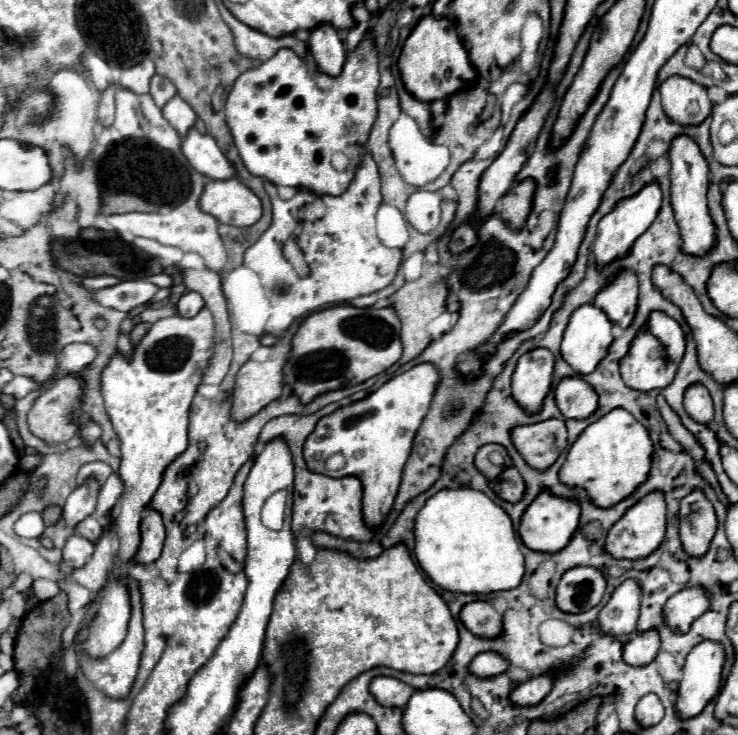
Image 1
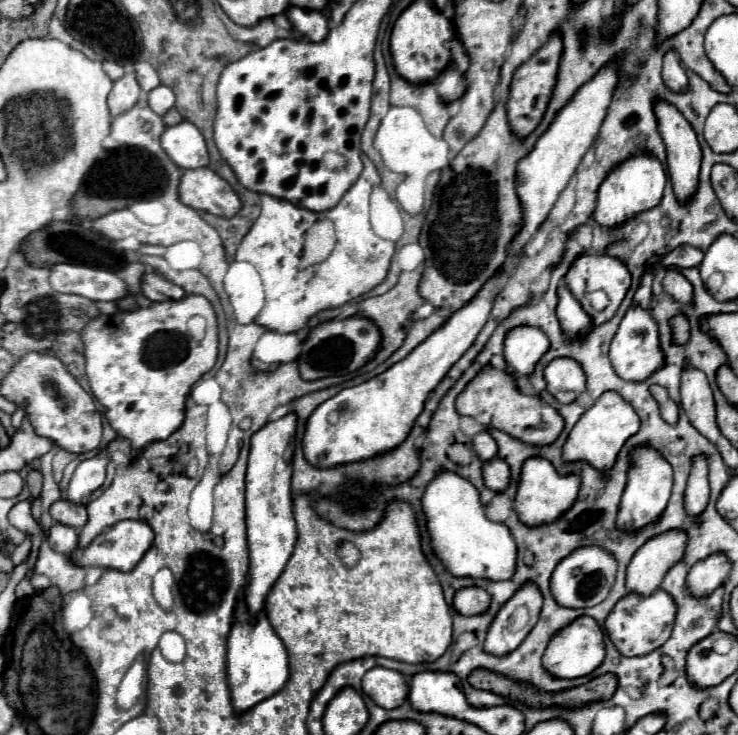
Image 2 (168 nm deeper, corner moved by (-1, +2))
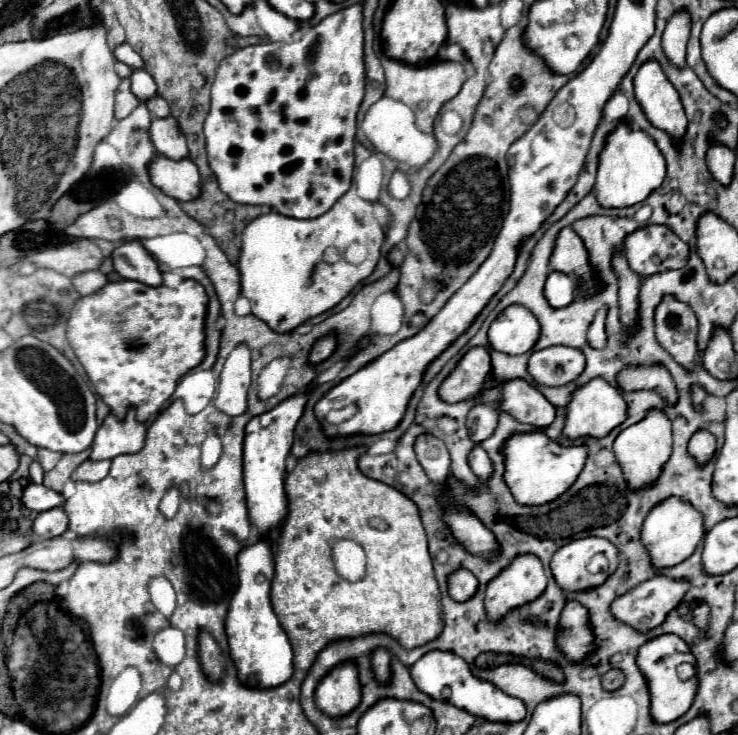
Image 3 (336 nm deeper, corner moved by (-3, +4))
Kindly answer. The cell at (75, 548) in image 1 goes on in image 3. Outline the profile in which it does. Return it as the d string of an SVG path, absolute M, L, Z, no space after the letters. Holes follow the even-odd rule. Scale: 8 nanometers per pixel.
M51 508L47 512L41 512L35 520L33 520L33 532L41 538L41 540L51 540L57 536L63 536L69 528L69 520L63 508Z

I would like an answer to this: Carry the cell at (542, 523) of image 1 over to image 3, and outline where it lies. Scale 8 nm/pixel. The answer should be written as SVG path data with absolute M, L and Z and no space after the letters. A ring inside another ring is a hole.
M529 432L529 434L515 434L507 440L505 454L505 482L513 494L513 498L523 506L541 506L559 498L581 474L587 448L585 446L559 446L557 442L549 440L543 432Z

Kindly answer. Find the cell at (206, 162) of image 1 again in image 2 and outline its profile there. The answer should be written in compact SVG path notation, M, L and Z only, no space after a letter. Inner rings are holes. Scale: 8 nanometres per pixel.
M183 120L175 126L167 126L159 136L159 142L179 168L201 168L209 164L205 140L191 122Z

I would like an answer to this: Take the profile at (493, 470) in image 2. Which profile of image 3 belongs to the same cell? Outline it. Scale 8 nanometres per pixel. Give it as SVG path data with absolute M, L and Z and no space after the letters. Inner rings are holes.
M477 444L475 448L473 448L473 452L469 454L469 466L471 466L471 470L483 480L483 482L487 482L489 478L491 478L491 474L493 474L493 462L491 462L491 458L487 456L487 452Z

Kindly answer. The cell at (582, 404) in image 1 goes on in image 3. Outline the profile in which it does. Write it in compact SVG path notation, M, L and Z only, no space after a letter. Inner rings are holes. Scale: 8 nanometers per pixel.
M551 346L533 352L529 358L529 372L537 384L565 386L581 376L585 370L585 356L577 348Z

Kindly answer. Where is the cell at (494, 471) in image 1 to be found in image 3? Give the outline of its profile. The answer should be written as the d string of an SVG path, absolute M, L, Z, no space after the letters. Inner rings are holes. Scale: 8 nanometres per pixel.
M495 404L473 406L467 414L467 428L469 428L471 440L475 444L481 444L489 436L493 436L495 428L497 428L497 418L499 418L499 412L497 412Z

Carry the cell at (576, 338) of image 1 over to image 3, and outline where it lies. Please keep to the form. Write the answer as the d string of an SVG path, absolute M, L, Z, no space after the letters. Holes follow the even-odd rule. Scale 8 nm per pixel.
M551 272L545 282L545 298L553 308L565 308L575 300L575 280L561 272Z

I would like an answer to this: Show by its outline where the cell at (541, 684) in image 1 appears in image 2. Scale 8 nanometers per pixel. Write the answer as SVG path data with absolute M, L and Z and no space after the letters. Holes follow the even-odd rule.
M579 616L573 622L569 622L569 626L553 634L543 654L543 666L555 678L581 678L589 676L603 662L603 658L605 658L605 644L599 624L589 616Z

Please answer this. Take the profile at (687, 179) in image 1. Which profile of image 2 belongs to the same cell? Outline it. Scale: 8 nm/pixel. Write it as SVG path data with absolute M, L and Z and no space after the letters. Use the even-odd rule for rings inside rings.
M655 100L653 104L653 112L657 118L657 126L661 132L661 138L667 146L667 170L669 170L669 178L673 184L673 190L679 198L679 202L689 200L695 190L697 190L697 182L699 182L699 168L701 168L701 148L697 142L697 136L691 128L691 124L685 120L685 116L669 102L665 100Z

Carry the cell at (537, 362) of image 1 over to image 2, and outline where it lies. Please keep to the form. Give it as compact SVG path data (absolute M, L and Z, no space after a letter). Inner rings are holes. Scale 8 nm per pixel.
M517 326L507 330L503 354L507 364L521 376L529 376L537 360L549 350L549 338L537 326Z

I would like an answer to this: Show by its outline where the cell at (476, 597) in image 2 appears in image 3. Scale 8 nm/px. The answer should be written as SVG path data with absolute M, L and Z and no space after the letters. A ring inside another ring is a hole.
M463 570L463 572L455 572L455 576L451 576L449 580L449 596L457 602L467 602L479 588L479 582L475 576L471 576L471 572Z

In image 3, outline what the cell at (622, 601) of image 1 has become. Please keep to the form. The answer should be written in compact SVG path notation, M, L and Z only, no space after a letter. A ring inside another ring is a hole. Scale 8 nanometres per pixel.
M673 496L673 498L667 498L663 504L657 504L649 512L649 516L643 522L641 542L651 556L651 566L661 570L661 568L677 566L683 560L687 560L695 552L703 534L705 534L703 516L691 504L685 504Z

